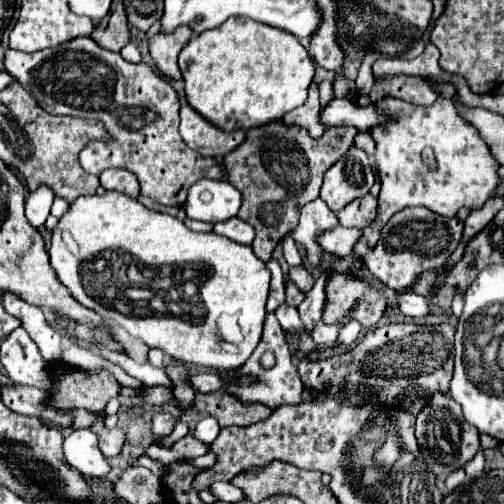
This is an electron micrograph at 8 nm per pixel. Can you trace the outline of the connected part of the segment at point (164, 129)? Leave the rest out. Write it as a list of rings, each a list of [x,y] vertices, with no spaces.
[[[76,37],[36,53],[8,49],[4,65],[46,113],[102,121],[112,141],[90,141],[80,151],[78,161],[86,173],[100,175],[110,167],[128,169],[138,175],[144,195],[174,207],[186,203],[188,189],[196,181],[224,177],[216,159],[198,155],[182,141],[178,133],[178,95],[174,87],[146,63],[128,63],[120,53],[102,49],[94,39]]]

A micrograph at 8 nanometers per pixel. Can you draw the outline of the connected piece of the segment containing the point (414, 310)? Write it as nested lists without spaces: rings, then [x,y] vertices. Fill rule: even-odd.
[[[404,291],[404,293],[398,295],[398,307],[408,317],[420,317],[420,315],[426,315],[428,313],[426,299],[422,295],[408,293],[408,291]]]

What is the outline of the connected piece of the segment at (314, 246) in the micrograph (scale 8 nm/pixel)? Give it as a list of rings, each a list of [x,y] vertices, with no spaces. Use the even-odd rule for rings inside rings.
[[[314,199],[302,207],[300,223],[292,231],[292,237],[296,243],[302,243],[306,247],[312,265],[320,265],[322,257],[322,249],[318,243],[314,243],[314,235],[318,235],[318,231],[326,231],[326,227],[334,227],[334,223],[338,223],[338,219],[322,199]]]

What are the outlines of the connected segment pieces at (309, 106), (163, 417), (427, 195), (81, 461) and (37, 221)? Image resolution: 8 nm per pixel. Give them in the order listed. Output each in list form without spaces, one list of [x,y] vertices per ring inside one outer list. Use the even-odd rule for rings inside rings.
[[[316,83],[310,85],[306,103],[302,107],[296,107],[294,111],[286,113],[286,123],[298,123],[298,127],[306,127],[310,131],[310,135],[314,135],[316,139],[324,135],[324,125],[322,125],[320,113],[318,113],[318,87],[316,87]]]
[[[158,411],[152,415],[152,437],[154,437],[154,443],[160,443],[162,439],[166,439],[172,429],[176,425],[176,417],[172,413],[166,413],[166,411]]]
[[[386,99],[386,103],[376,103],[376,107],[382,107],[382,111],[402,111],[406,119],[400,119],[398,123],[390,123],[390,127],[378,127],[378,131],[372,131],[372,137],[376,141],[376,167],[382,181],[382,189],[378,195],[378,215],[376,219],[364,229],[364,237],[368,241],[368,247],[376,247],[380,239],[380,229],[388,223],[392,215],[406,207],[426,207],[442,217],[456,217],[460,207],[468,207],[470,211],[480,209],[494,193],[498,185],[498,163],[494,163],[490,149],[482,139],[478,139],[478,131],[472,127],[466,127],[462,119],[458,119],[458,113],[454,111],[454,103],[446,103],[446,99],[438,99],[430,107],[414,107],[412,103],[398,103],[396,99]],[[424,147],[434,147],[434,157],[438,163],[436,171],[430,171],[422,159],[420,153]]]
[[[78,429],[64,439],[64,457],[86,479],[104,481],[112,471],[110,463],[98,449],[98,439],[90,429]]]
[[[40,185],[36,191],[28,193],[26,197],[26,219],[30,225],[40,227],[44,225],[46,217],[50,215],[50,207],[54,201],[54,191],[50,191],[48,185]]]

